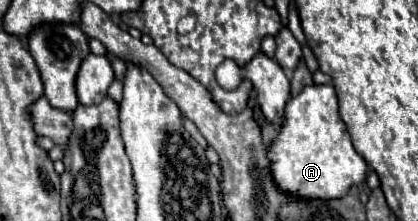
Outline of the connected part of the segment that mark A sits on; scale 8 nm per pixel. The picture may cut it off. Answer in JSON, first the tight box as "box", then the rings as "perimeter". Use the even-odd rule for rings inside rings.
{"box":[267,84,367,200],"perimeter":[[[331,84],[307,86],[285,106],[285,116],[267,148],[273,184],[299,200],[331,200],[347,196],[353,184],[367,176],[367,162],[351,144],[351,136],[339,116],[337,96]]]}

